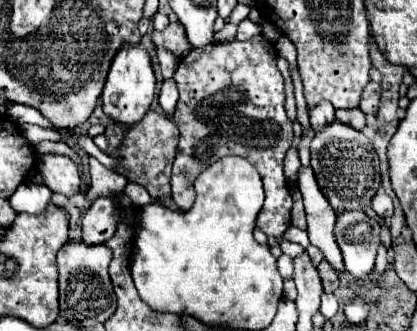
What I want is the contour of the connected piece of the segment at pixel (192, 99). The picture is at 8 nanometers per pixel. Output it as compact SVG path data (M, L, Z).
M262 34L252 36L244 42L224 42L224 44L208 44L204 48L194 48L188 56L184 56L178 64L178 70L174 74L174 80L180 90L180 100L174 110L174 124L180 130L180 144L178 154L174 160L172 170L172 198L174 204L188 210L192 208L196 200L194 192L194 180L196 176L208 168L212 162L224 158L224 156L240 156L246 158L262 176L266 200L264 206L256 218L256 226L266 232L266 236L282 236L286 228L290 226L290 210L292 210L292 198L286 186L284 178L284 156L286 150L292 144L292 122L286 116L284 110L284 78L280 70L276 68L276 48L272 42L268 42Z

